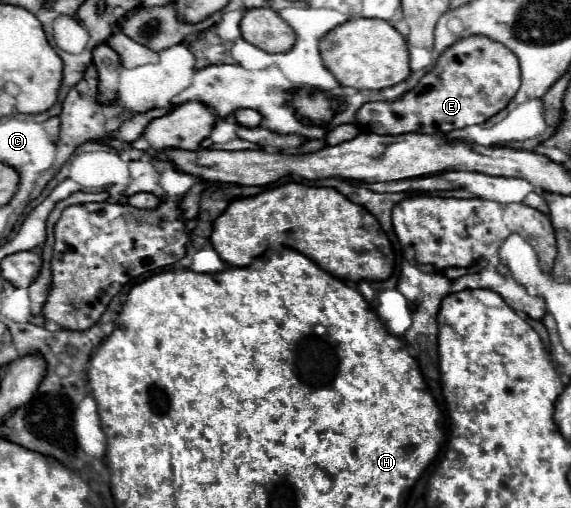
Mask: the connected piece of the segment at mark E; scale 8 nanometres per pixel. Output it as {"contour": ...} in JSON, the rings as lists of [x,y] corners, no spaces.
{"contour":[[[466,37],[446,49],[436,67],[428,71],[422,81],[402,99],[386,103],[366,103],[356,113],[356,125],[362,131],[378,135],[402,133],[450,133],[468,125],[482,125],[492,115],[506,109],[520,87],[518,59],[502,43],[488,37]]]}

